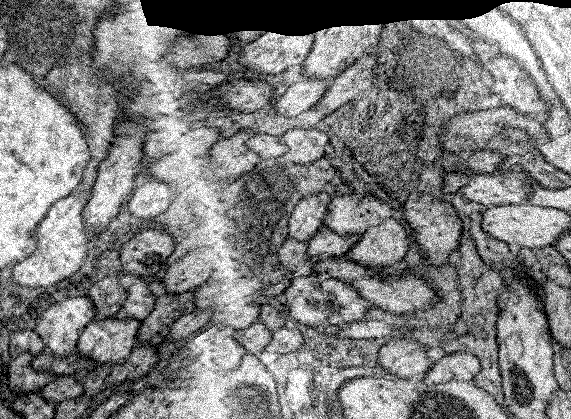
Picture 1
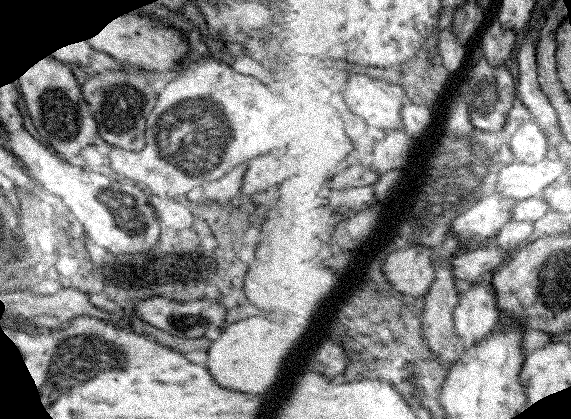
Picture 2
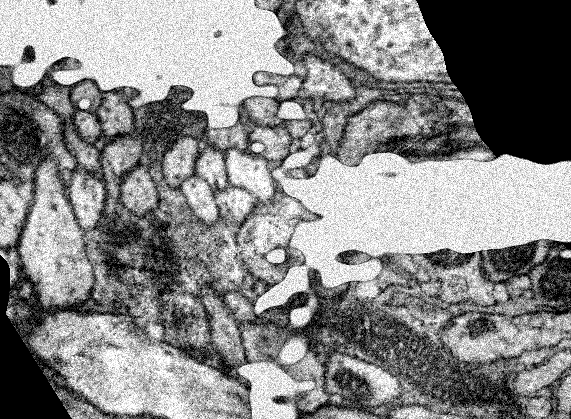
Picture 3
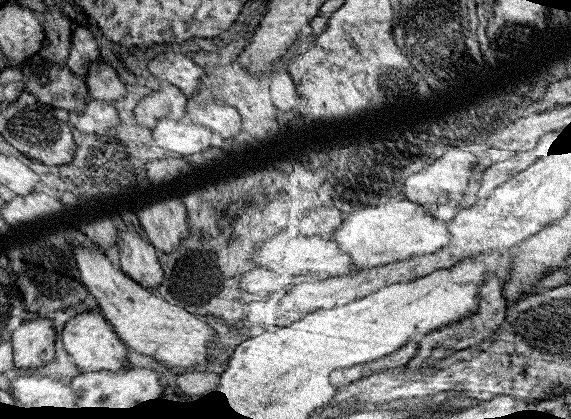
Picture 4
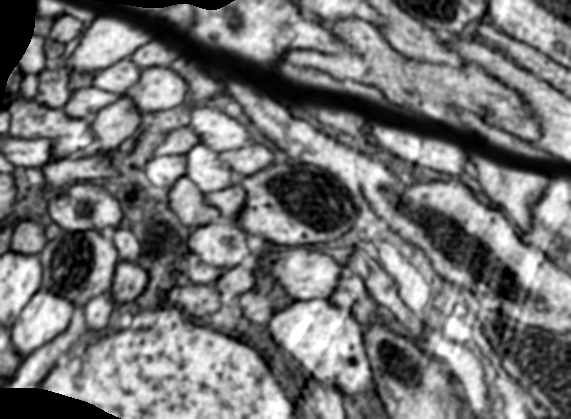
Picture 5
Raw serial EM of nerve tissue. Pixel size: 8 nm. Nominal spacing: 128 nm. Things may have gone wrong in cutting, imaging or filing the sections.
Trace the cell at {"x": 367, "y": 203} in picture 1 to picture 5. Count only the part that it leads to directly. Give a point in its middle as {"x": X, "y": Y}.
{"x": 216, "y": 130}

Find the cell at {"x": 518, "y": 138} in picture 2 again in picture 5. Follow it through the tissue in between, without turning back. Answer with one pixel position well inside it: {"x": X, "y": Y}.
{"x": 30, "y": 154}

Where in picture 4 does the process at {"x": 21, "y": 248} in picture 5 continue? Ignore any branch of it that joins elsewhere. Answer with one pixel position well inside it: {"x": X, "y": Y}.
{"x": 5, "y": 87}

